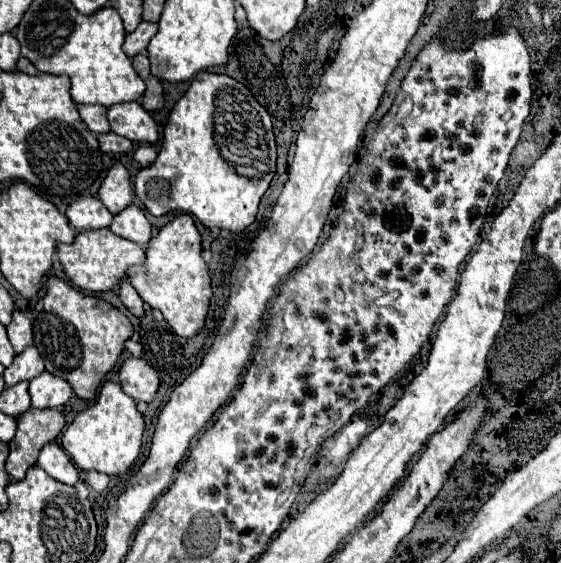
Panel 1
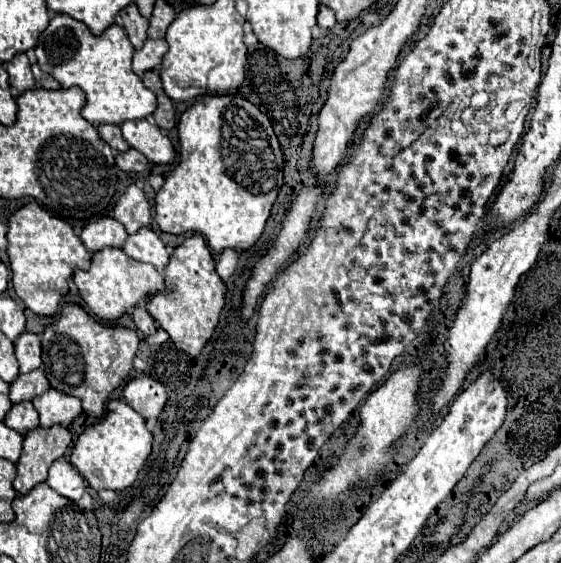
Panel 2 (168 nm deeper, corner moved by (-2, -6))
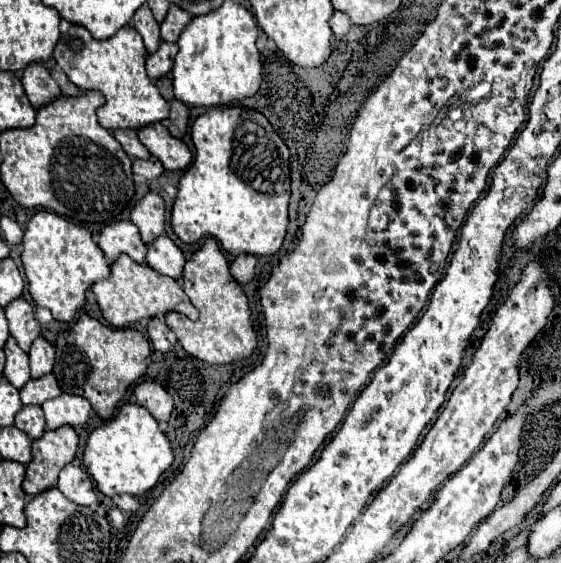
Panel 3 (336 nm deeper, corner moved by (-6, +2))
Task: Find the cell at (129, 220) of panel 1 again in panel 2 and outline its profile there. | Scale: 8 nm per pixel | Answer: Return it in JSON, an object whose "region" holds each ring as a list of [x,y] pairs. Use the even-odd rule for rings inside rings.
{"region":[[[147,228],[139,230],[139,234],[133,234],[125,242],[125,252],[129,258],[137,262],[147,262],[153,264],[157,270],[163,270],[169,264],[169,252],[165,244],[159,240],[159,236]]]}

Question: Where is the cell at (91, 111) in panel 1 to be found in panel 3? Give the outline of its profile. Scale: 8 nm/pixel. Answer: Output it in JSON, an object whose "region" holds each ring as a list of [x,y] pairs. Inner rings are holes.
{"region":[[[113,130],[115,140],[121,142],[123,150],[131,156],[131,158],[149,158],[149,150],[139,142],[137,132],[135,130]]]}

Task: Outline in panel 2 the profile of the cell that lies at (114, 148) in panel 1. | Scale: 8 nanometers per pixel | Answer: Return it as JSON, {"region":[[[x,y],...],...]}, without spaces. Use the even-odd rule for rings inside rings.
{"region":[[[127,150],[123,154],[117,154],[117,166],[125,172],[143,172],[151,166],[151,162],[137,150]]]}

